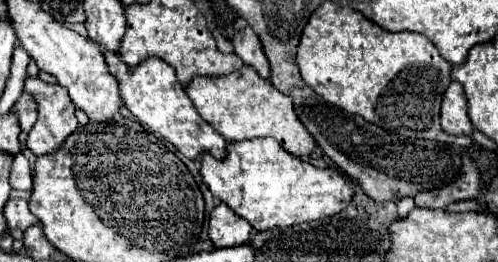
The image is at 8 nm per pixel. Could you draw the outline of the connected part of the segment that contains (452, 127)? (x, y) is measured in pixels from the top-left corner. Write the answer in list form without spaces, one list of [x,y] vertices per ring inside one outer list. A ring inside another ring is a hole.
[[[452,81],[444,93],[440,123],[442,123],[442,129],[450,135],[472,135],[474,131],[470,117],[468,117],[464,89],[456,81]]]

